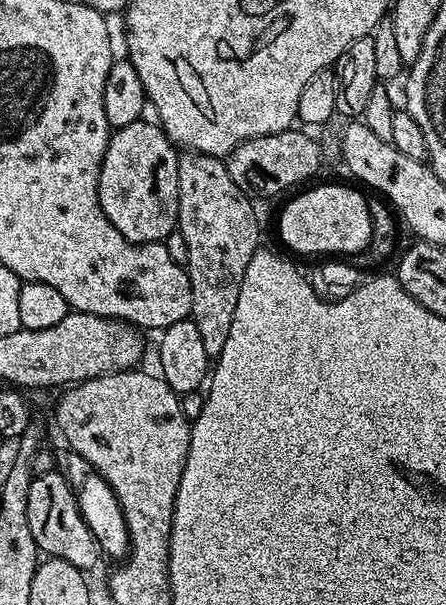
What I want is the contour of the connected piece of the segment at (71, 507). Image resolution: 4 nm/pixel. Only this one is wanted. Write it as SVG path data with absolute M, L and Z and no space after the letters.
M58 470L32 478L29 489L29 529L33 529L33 541L44 556L69 561L69 565L79 571L89 569L104 558L97 537L93 537L89 525L83 520L79 500L75 498L68 476Z

